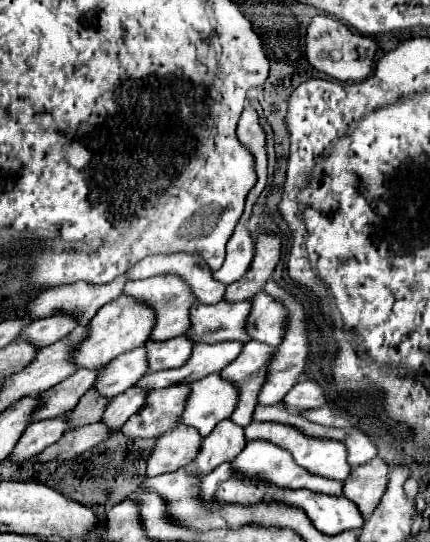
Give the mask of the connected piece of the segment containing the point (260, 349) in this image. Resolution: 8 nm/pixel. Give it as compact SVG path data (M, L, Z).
M256 340L246 342L242 354L220 372L222 378L232 380L242 392L232 414L232 420L240 426L248 426L252 422L254 408L258 406L258 392L266 382L266 364L270 364L274 352L276 350L268 344L258 344Z

